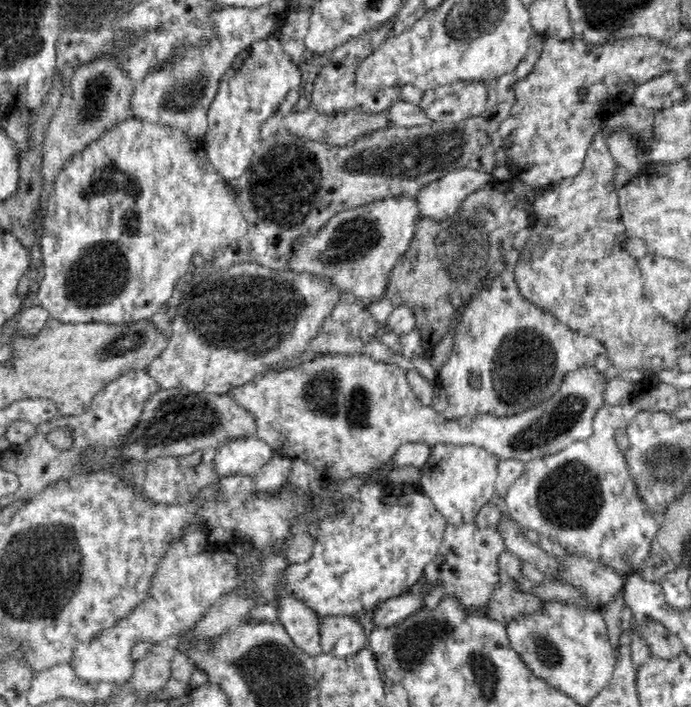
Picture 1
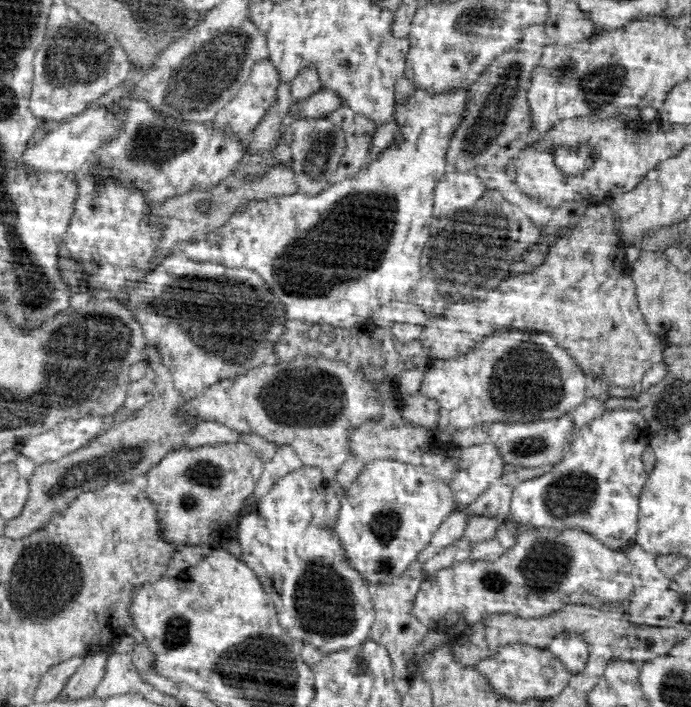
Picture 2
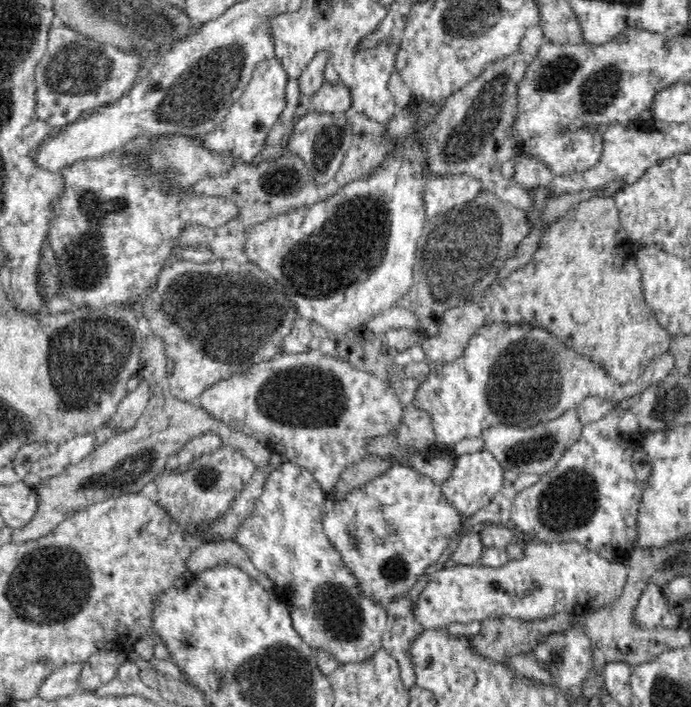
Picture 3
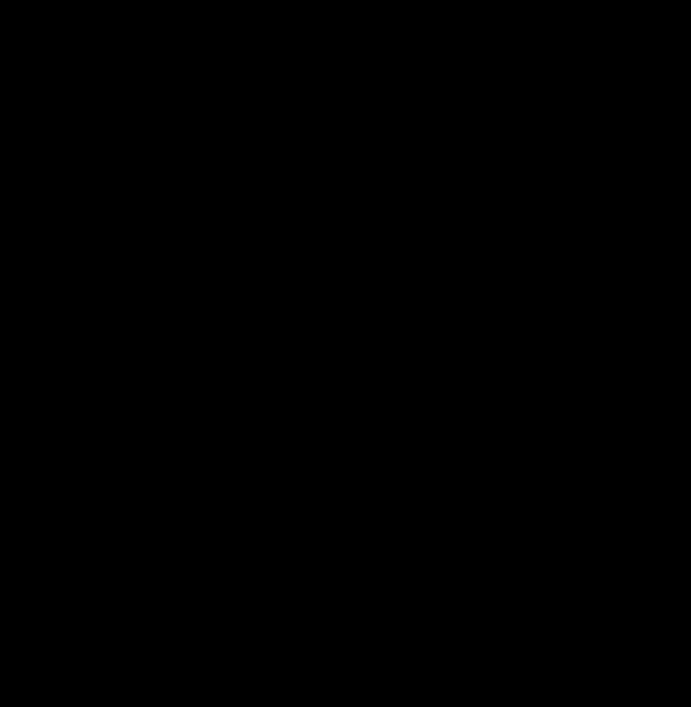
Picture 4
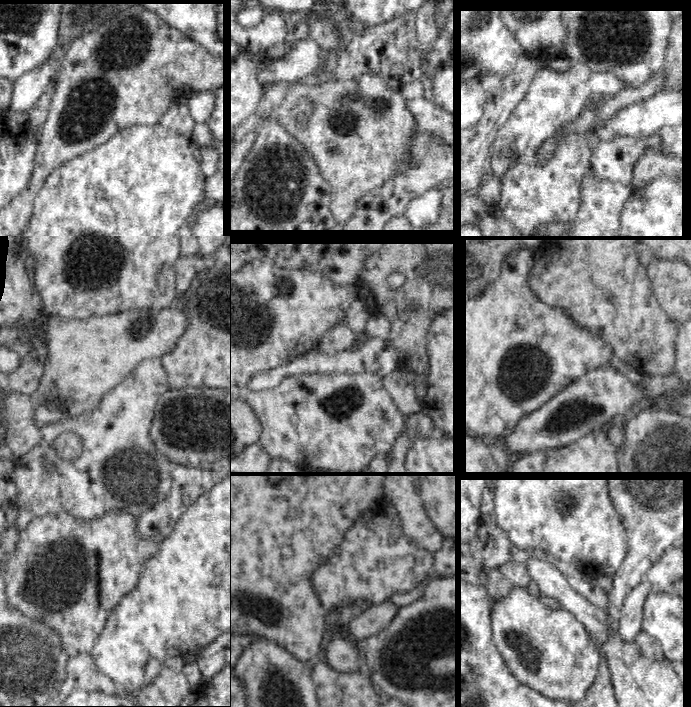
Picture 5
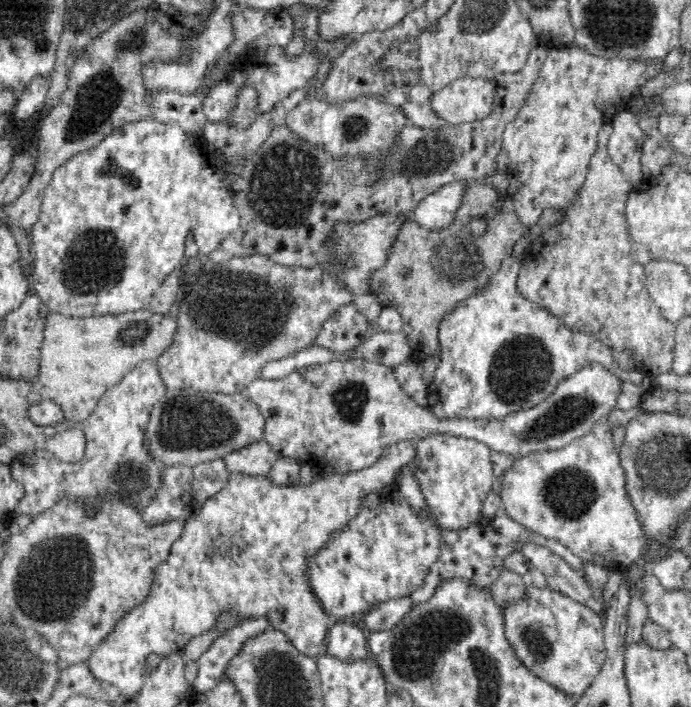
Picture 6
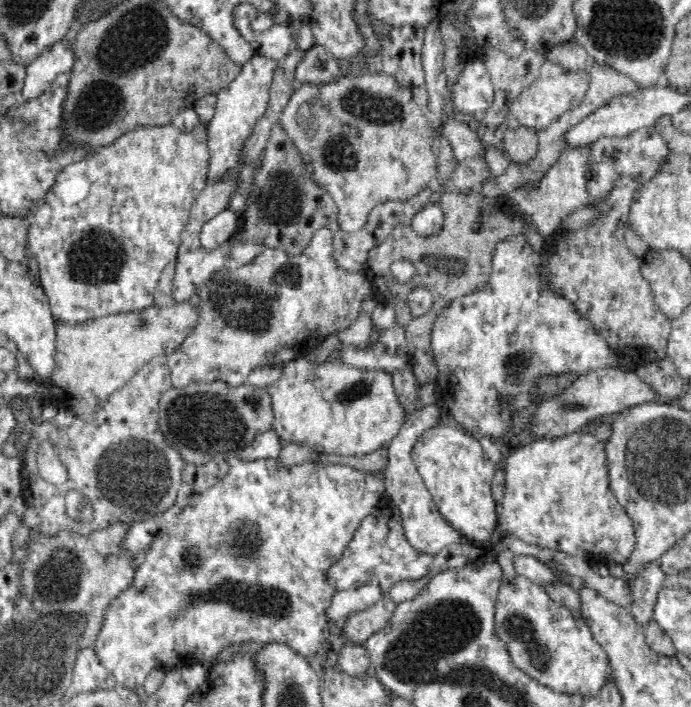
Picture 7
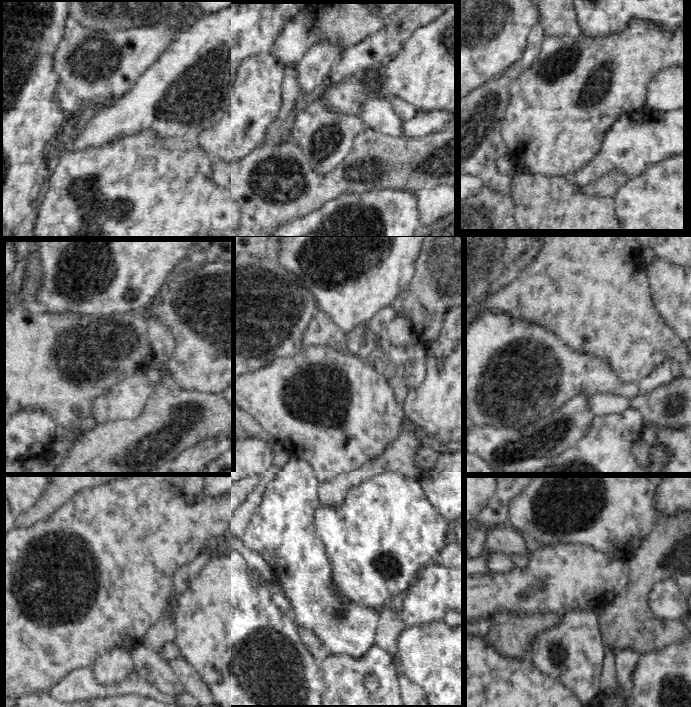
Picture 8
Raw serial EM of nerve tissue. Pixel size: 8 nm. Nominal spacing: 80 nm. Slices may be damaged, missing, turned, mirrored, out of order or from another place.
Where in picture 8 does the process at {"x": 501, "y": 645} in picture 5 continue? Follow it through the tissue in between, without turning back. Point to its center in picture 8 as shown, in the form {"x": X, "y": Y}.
{"x": 573, "y": 653}

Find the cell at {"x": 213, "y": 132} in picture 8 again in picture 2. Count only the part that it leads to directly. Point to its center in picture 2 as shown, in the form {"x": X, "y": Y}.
{"x": 243, "y": 113}

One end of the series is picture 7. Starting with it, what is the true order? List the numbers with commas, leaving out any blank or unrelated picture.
7, 5, 6, 1, 8, 3, 2

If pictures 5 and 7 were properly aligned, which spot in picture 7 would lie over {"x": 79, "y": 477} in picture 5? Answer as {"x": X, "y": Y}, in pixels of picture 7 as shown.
{"x": 80, "y": 479}

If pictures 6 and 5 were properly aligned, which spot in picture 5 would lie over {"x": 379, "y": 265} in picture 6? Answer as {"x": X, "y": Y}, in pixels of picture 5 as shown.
{"x": 371, "y": 273}

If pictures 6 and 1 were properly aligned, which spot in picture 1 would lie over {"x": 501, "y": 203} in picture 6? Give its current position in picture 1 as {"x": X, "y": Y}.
{"x": 500, "y": 195}

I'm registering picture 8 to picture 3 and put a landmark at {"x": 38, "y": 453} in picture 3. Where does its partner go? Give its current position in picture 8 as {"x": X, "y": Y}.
{"x": 33, "y": 433}

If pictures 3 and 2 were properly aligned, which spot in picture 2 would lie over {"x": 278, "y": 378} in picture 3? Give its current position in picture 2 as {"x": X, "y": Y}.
{"x": 284, "y": 380}

